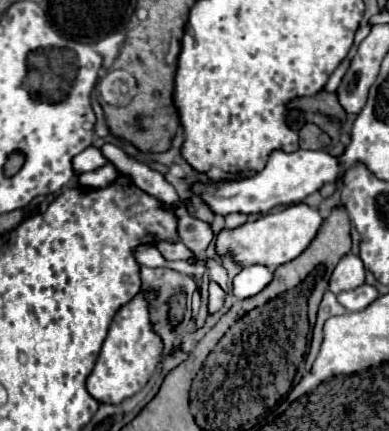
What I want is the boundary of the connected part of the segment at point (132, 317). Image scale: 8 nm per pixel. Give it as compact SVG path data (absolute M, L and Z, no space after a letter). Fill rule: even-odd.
M138 294L134 300L130 300L126 306L118 310L114 316L106 342L100 350L98 362L88 376L88 392L98 400L98 402L110 402L118 404L124 398L136 394L138 390L144 388L148 378L152 376L158 360L160 360L160 338L150 330L150 320L148 320L148 306L144 294Z

